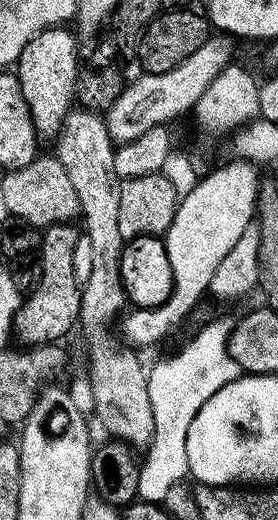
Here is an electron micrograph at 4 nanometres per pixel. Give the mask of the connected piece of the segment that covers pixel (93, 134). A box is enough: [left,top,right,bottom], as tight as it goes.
[55,108,155,450]

